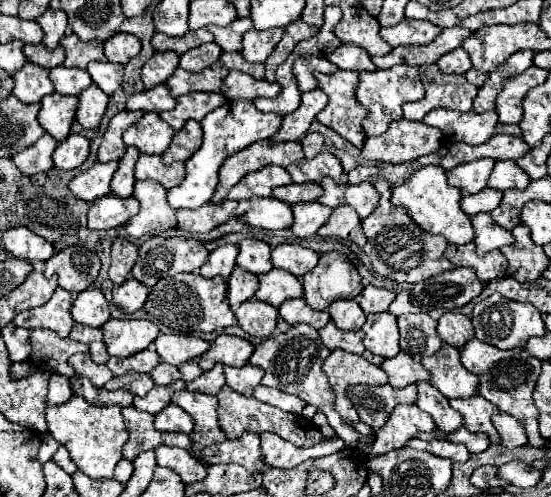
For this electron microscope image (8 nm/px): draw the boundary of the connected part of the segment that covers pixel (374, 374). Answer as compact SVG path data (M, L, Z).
M334 350L326 362L324 372L328 376L328 384L334 392L334 408L344 420L344 424L352 426L358 422L358 412L348 398L348 390L356 384L370 384L370 386L382 386L388 382L386 372L380 366L370 364L364 356L356 356L344 350Z

